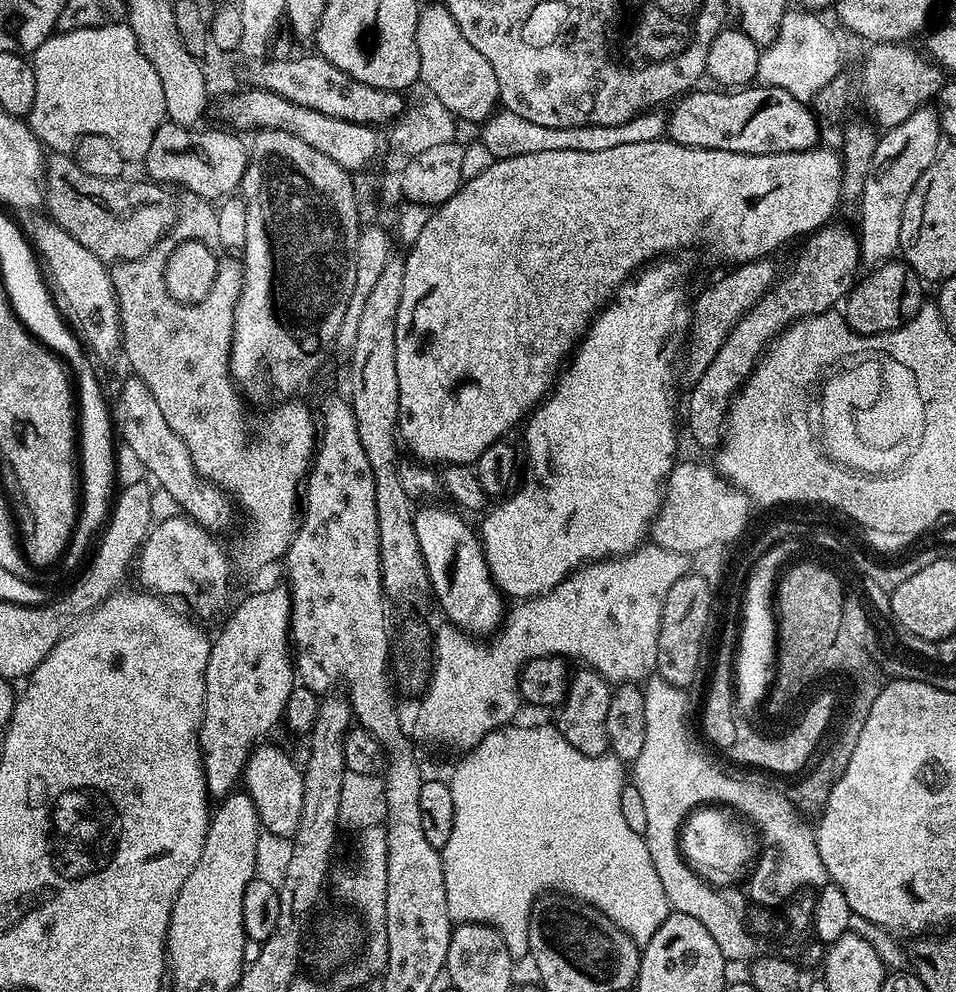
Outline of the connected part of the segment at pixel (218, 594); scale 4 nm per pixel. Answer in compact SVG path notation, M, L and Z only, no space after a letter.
M175 515L166 517L161 524L159 521L140 545L134 564L134 572L140 575L139 587L161 598L177 596L197 612L195 615L201 621L212 620L219 612L229 611L234 565L213 533L195 524L189 516Z

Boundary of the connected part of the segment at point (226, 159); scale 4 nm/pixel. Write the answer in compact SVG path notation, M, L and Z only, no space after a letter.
M165 122L154 134L154 142L150 142L150 150L144 155L142 164L148 167L147 175L155 183L161 186L177 184L185 193L216 202L239 189L244 167L248 165L248 152L245 141L243 144L235 131L219 132L216 128L200 131L199 127L183 128L180 124Z

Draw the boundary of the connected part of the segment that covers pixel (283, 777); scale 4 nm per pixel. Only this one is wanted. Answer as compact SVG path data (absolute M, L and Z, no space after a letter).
M264 742L253 748L248 756L248 765L245 766L242 777L242 788L254 802L254 810L260 819L261 829L288 838L295 833L302 818L304 774L299 763L295 764L282 749L268 743Z

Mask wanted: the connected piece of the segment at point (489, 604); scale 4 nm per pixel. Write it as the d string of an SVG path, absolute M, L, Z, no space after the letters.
M432 504L429 508L417 507L414 512L414 530L426 562L431 595L448 615L447 623L469 634L495 633L506 615L505 597L492 581L477 529L471 528L459 511L448 508Z

